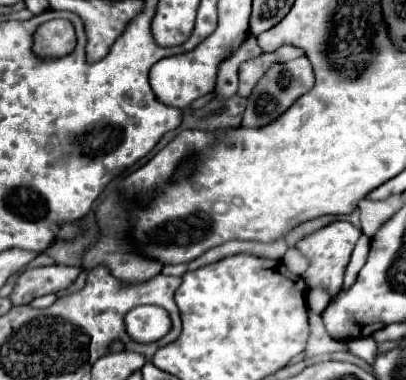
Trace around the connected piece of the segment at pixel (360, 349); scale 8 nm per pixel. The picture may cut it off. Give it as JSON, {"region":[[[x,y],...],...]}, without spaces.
{"region":[[[357,337],[357,339],[351,339],[347,343],[347,347],[349,347],[351,353],[355,353],[357,357],[361,357],[363,361],[373,363],[373,359],[375,359],[375,341],[373,341],[373,337]]]}

